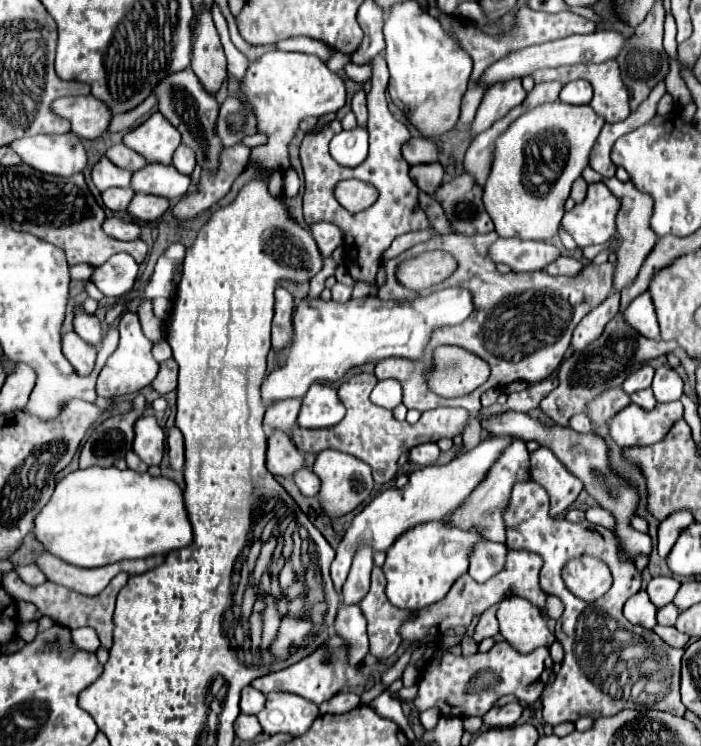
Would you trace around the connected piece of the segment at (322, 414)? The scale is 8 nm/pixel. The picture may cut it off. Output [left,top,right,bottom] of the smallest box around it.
[297,385,345,429]

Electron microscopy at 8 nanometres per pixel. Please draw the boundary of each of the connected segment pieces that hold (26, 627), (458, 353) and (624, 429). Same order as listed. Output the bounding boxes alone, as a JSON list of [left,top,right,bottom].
[[17,621,37,641],[429,347,489,397],[607,401,683,447]]

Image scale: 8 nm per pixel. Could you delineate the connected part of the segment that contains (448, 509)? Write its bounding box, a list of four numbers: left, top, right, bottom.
[331,435,513,591]

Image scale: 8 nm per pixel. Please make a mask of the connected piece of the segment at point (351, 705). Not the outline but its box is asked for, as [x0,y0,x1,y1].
[319,691,361,713]

